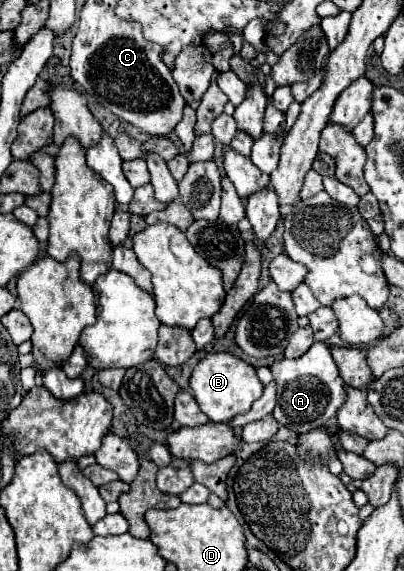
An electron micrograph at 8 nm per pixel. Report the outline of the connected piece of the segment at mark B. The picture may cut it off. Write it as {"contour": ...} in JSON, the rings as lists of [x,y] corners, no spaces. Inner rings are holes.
{"contour":[[[209,353],[193,369],[189,385],[193,389],[193,395],[195,395],[201,411],[213,423],[227,423],[235,415],[243,415],[263,395],[263,383],[259,381],[255,367],[251,367],[249,363],[245,363],[243,359],[239,359],[231,353]]]}

